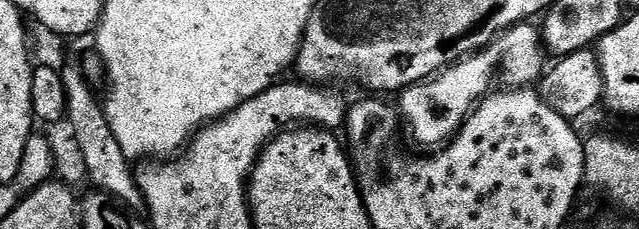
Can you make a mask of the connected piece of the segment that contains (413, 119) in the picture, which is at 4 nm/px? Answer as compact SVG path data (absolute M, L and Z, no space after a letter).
M527 22L512 26L507 32L501 32L481 52L443 68L438 75L431 76L421 84L402 89L396 103L401 123L405 131L407 128L414 135L416 143L430 148L426 150L437 149L458 135L467 116L479 102L496 92L517 92L537 85L547 64L548 53L542 42L539 25Z

